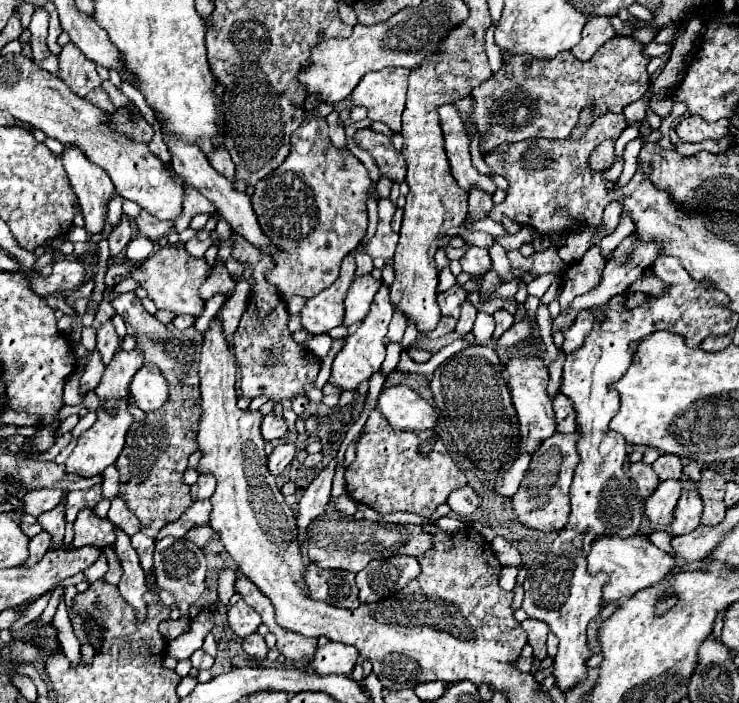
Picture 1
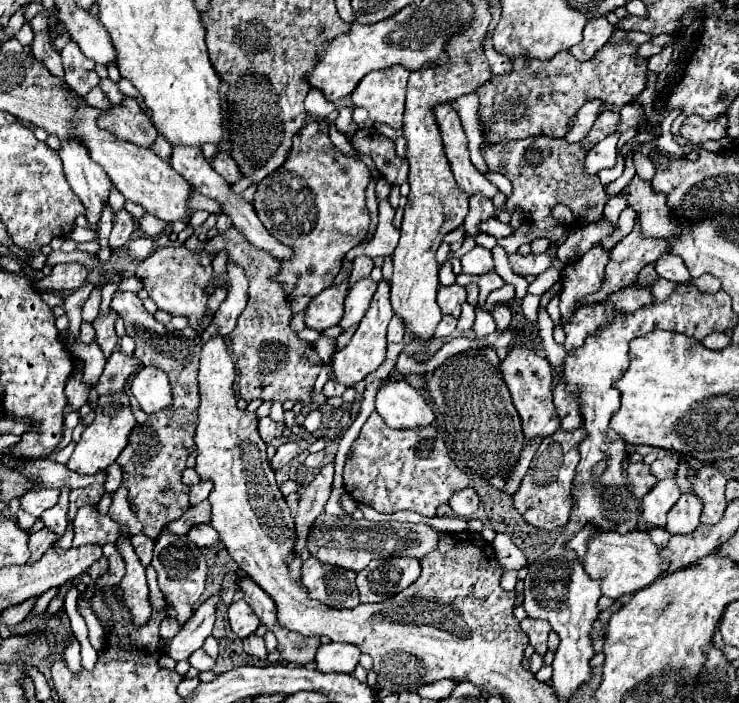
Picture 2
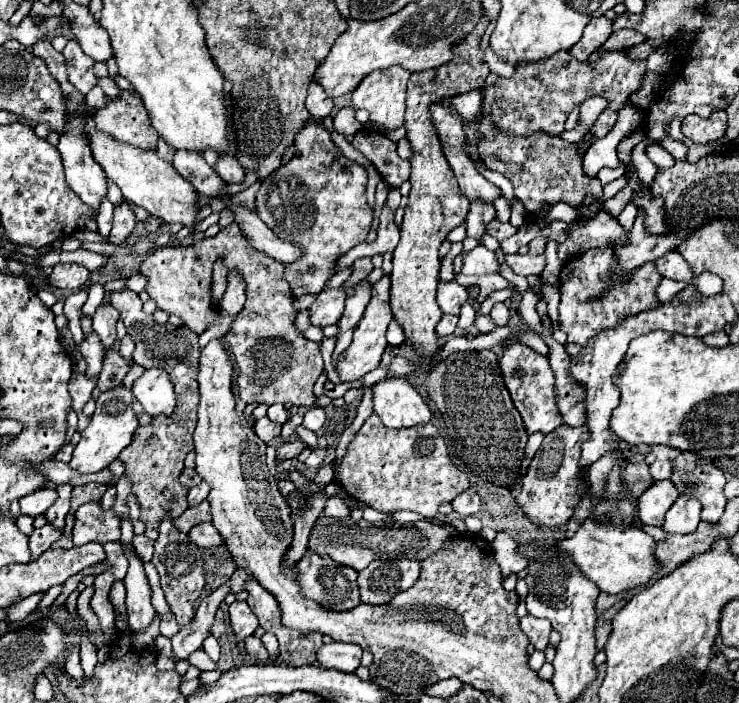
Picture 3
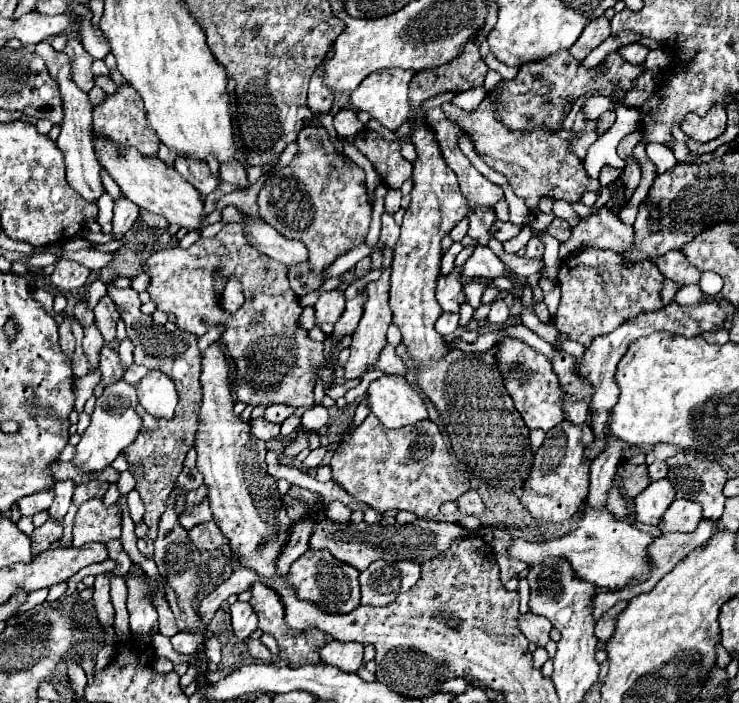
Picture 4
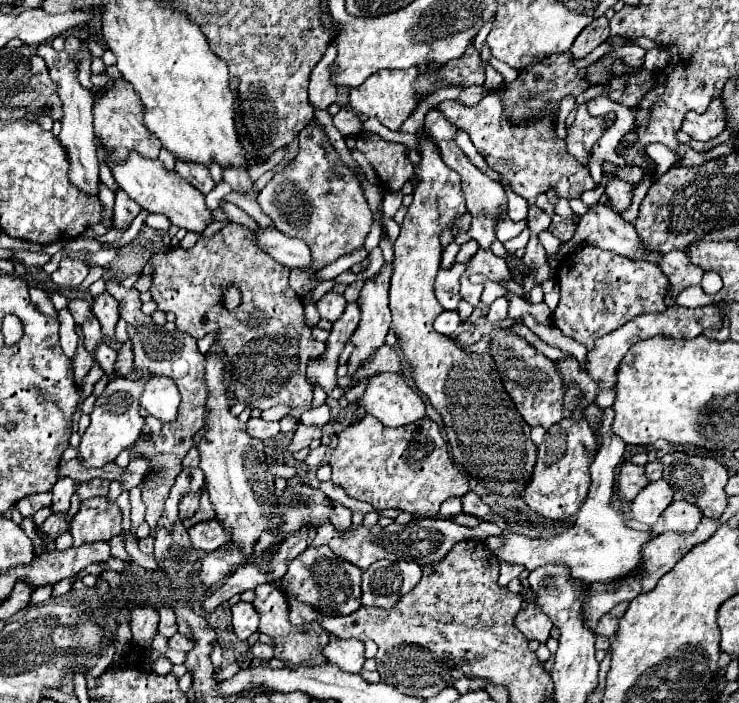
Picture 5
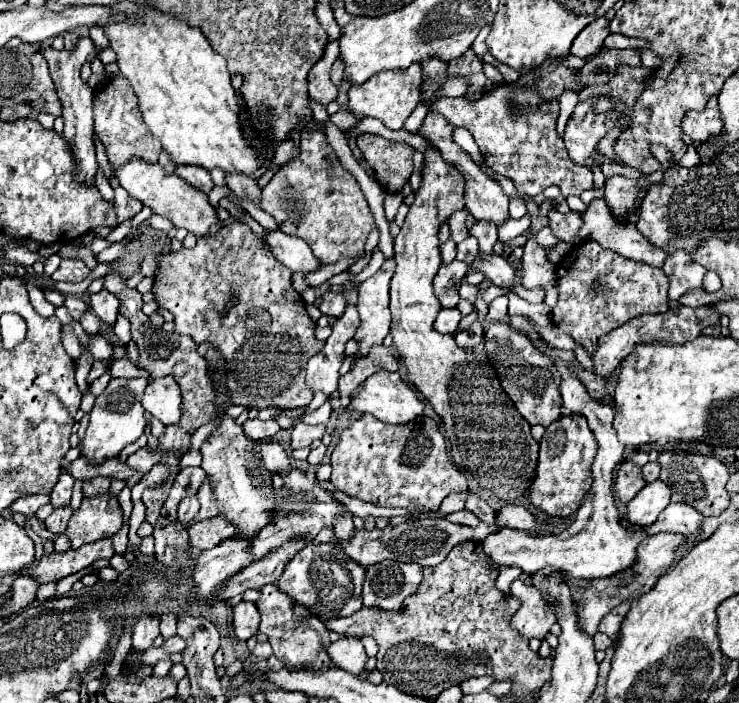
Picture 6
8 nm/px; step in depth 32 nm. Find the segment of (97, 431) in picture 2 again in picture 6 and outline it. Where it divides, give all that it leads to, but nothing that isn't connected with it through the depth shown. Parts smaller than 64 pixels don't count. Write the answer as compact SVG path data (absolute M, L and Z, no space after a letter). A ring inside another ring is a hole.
M112 378L106 390L96 398L80 448L82 456L86 456L90 464L102 464L106 458L116 458L128 444L136 442L144 434L146 418L140 396L144 394L146 384L146 378Z

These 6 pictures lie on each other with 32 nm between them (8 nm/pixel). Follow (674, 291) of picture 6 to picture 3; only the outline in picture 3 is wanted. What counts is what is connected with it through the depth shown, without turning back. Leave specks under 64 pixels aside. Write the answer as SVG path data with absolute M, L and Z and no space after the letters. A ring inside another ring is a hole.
M674 250L666 252L660 260L656 260L656 270L660 272L662 278L672 278L672 280L686 282L686 284L694 280L692 270L688 268L688 264L684 264L684 258Z

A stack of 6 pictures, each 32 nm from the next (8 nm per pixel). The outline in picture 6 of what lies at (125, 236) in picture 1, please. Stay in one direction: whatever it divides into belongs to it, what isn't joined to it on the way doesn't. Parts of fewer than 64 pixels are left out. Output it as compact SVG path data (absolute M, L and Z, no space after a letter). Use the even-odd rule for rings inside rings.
M112 176L112 188L114 188L114 210L116 210L116 218L118 218L118 224L122 224L124 220L132 220L140 210L142 210L142 204L138 200L132 200L128 196L128 192L124 192L122 188L118 188L116 184L116 178Z

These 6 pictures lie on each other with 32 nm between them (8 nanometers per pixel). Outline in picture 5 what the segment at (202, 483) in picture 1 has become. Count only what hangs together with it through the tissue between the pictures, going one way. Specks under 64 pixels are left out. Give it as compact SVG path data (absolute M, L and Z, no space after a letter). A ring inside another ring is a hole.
M200 488L196 494L188 494L190 498L184 496L184 500L180 502L180 518L190 518L196 512L196 508L198 508L198 500L196 498L202 496L202 490L204 488Z

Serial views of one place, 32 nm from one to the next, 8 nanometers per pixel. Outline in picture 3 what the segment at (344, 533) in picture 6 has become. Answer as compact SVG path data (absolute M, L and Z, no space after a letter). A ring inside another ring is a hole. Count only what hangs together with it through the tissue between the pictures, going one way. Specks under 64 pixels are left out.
M334 494L334 496L328 498L326 508L324 508L324 514L326 514L326 516L334 516L334 518L346 518L346 516L350 516L350 510L342 504L340 496Z

